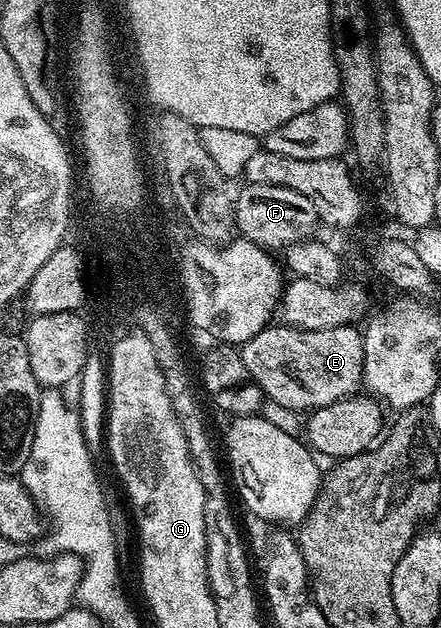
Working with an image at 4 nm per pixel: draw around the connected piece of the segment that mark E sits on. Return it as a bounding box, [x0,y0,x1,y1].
[240,323,364,411]

